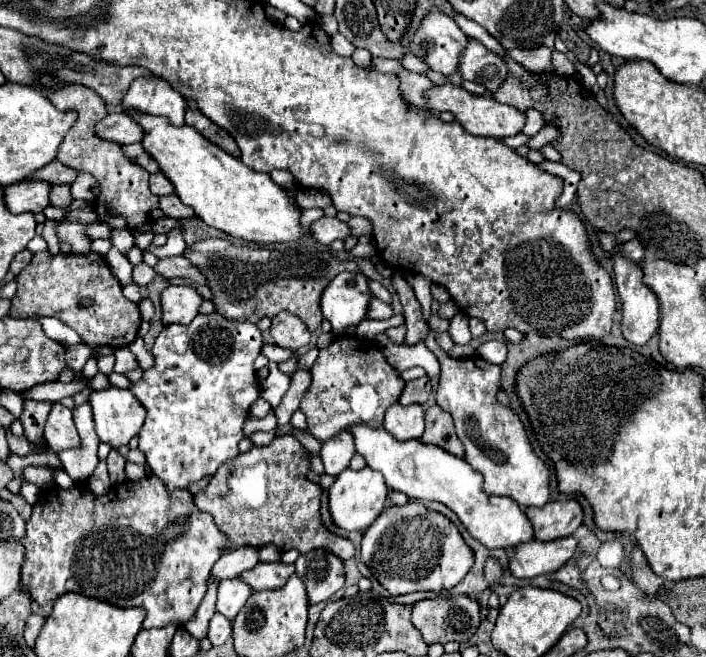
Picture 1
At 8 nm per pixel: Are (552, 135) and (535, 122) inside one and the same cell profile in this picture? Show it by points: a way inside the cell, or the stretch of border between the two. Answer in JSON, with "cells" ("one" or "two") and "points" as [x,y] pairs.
{"cells":"two","points":[[531,137],[534,137],[537,133],[539,133],[539,131],[541,131],[541,129],[543,129],[543,127],[546,126]]}

